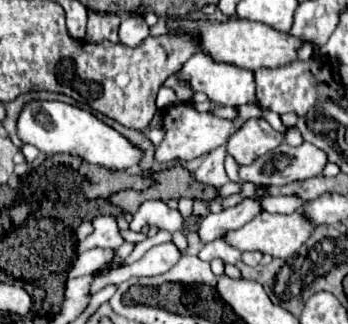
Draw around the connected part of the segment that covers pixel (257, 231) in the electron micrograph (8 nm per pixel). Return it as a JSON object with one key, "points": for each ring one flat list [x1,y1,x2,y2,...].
{"points":[[295,211,293,215,271,215,271,213,259,213,257,217,253,217,247,225,243,225,243,229,237,231,227,231,223,235,223,239,237,247,239,251,261,251,261,253,269,253,273,257,279,259,287,259,291,257,305,241,307,237,313,233,313,225,303,217,303,213]]}

